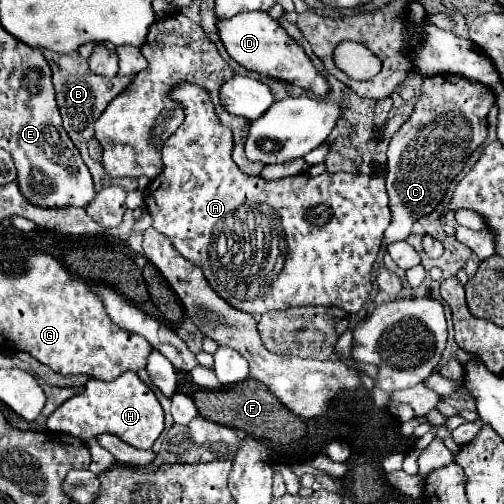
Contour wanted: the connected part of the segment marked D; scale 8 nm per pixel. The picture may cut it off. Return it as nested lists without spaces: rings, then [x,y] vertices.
[[[244,12],[228,20],[216,22],[218,36],[226,52],[246,70],[258,72],[260,76],[270,76],[276,80],[292,82],[306,90],[312,90],[316,96],[326,96],[330,86],[324,76],[314,68],[302,46],[288,36],[288,32],[266,12]]]

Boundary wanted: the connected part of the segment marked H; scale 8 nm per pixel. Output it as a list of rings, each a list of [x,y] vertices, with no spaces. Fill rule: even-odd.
[[[124,372],[112,382],[90,378],[82,394],[66,400],[54,414],[48,416],[46,426],[52,432],[64,432],[84,442],[106,432],[118,436],[134,448],[150,450],[164,430],[164,410],[154,392],[138,378],[136,372]]]

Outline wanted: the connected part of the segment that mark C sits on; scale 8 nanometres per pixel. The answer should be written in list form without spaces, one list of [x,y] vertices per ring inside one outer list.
[[[438,74],[432,78],[424,78],[420,88],[420,98],[416,102],[416,108],[412,116],[404,122],[404,126],[392,136],[388,146],[388,162],[386,162],[386,190],[390,198],[390,210],[392,210],[392,222],[384,232],[384,244],[392,244],[396,240],[406,240],[412,232],[410,226],[428,214],[432,214],[438,204],[442,202],[440,194],[446,194],[450,182],[462,172],[466,160],[470,154],[484,144],[486,140],[486,116],[490,108],[494,106],[496,98],[494,92],[480,84],[470,82],[464,76],[456,74]]]

